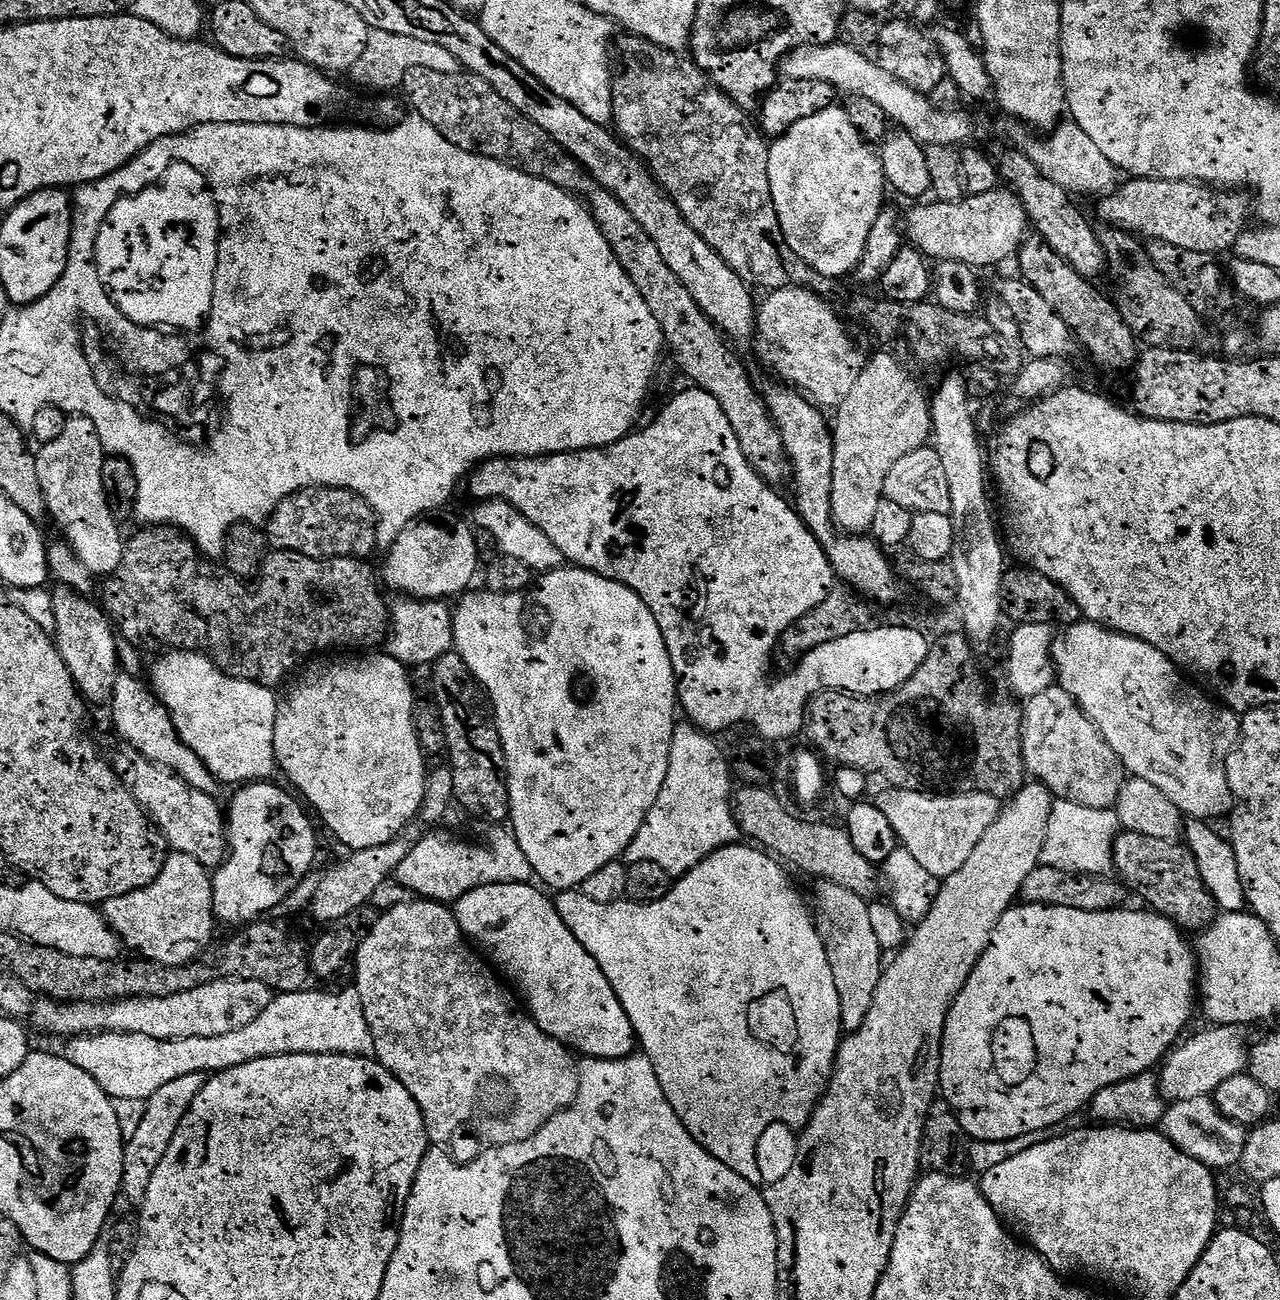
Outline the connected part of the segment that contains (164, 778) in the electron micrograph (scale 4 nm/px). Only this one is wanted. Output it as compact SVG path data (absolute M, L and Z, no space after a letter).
M146 758L140 760L128 782L132 785L135 800L143 802L152 812L154 810L157 827L166 838L167 845L177 853L198 858L209 868L219 867L227 859L230 836L226 816L224 820L217 799L190 787L168 766Z

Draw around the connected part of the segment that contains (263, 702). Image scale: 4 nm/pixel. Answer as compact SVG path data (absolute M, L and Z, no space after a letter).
M168 650L164 657L157 662L152 668L152 684L155 695L158 700L168 708L168 712L173 716L176 722L177 730L182 734L183 741L186 745L191 747L196 752L197 758L202 761L206 768L209 769L212 775L214 775L217 781L225 784L236 784L235 786L243 786L249 782L264 782L269 779L268 776L276 768L276 731L280 728L280 712L282 716L282 700L276 697L277 689L269 686L263 682L257 682L252 680L239 680L236 676L231 676L231 671L225 670L221 665L215 662L209 662L205 658L203 651L200 650Z

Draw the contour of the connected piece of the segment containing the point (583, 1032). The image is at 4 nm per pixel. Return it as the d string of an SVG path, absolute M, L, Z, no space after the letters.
M494 884L472 889L454 908L461 927L477 945L485 944L496 955L495 963L524 987L527 1007L545 1032L573 1049L581 1048L588 1056L601 1056L604 1062L633 1055L637 1051L636 1028L608 977L609 969L572 933L555 902L534 885Z

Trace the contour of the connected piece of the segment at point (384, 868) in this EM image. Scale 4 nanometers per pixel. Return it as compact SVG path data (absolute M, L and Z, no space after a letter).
M397 838L389 844L374 846L373 848L359 849L359 859L350 862L341 859L332 873L325 875L321 882L321 889L317 896L310 902L312 916L320 924L332 924L335 920L344 920L351 912L356 912L363 905L369 903L369 893L376 888L380 881L388 875L396 864L400 863L401 856L405 851L410 851L412 844L404 838Z

